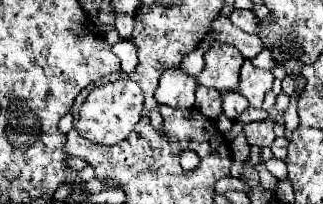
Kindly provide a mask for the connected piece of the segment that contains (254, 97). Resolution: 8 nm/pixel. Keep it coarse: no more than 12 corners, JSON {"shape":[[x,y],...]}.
{"shape":[[246,59],[238,91],[260,109],[274,75]]}

